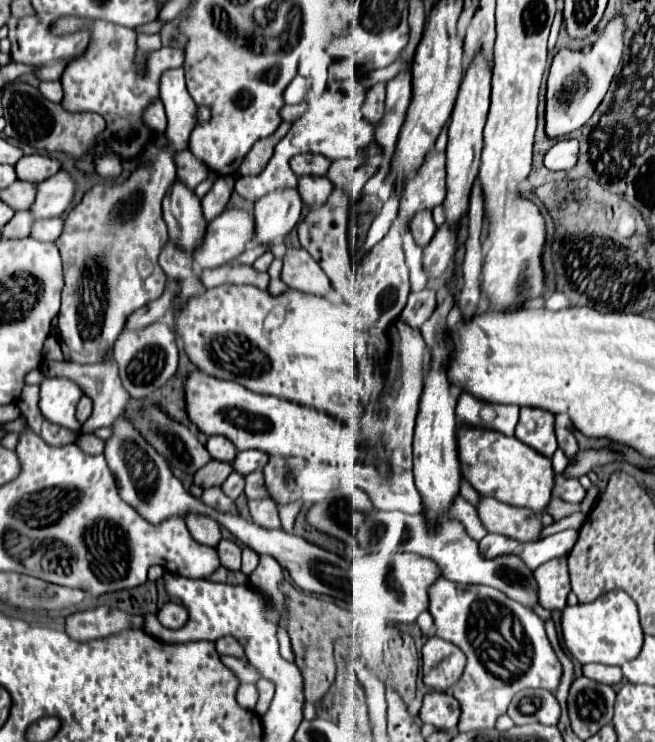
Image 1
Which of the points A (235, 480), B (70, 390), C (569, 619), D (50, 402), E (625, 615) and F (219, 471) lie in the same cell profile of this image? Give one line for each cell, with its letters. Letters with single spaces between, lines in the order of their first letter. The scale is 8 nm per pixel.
A
B D
C E
F

